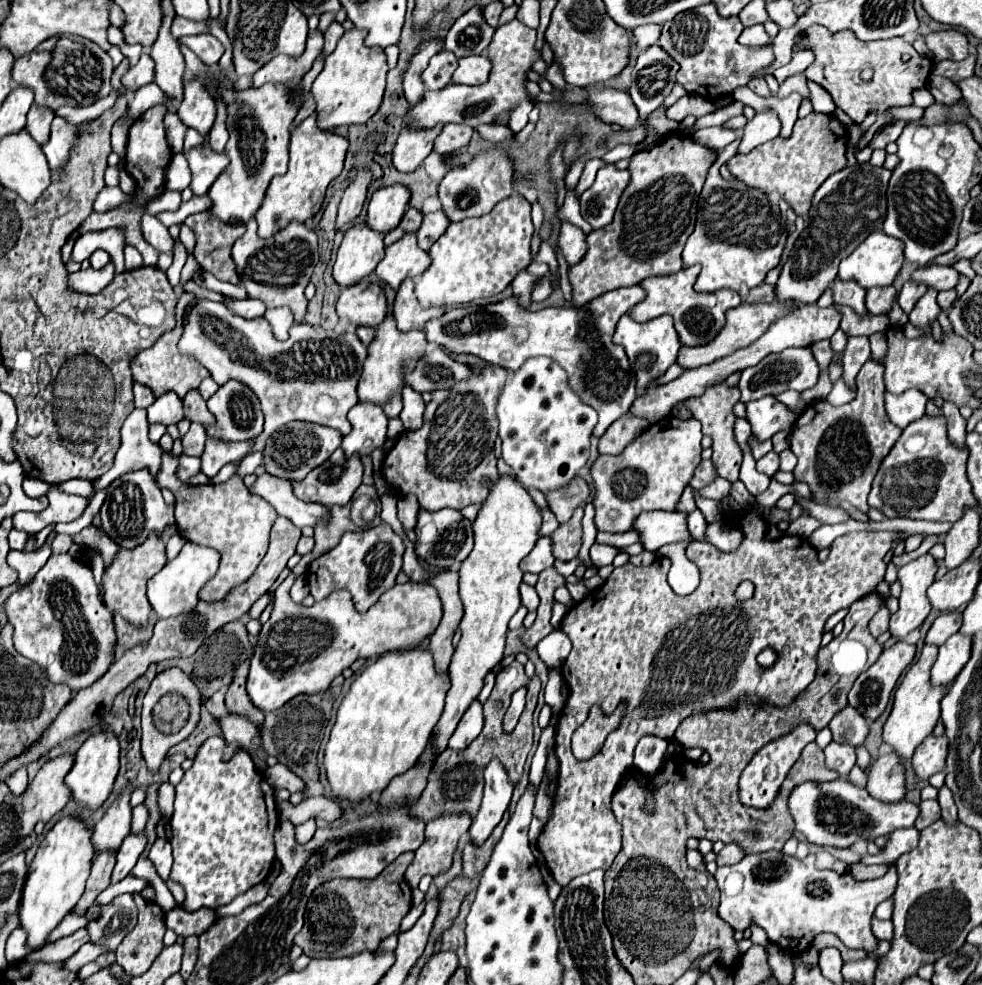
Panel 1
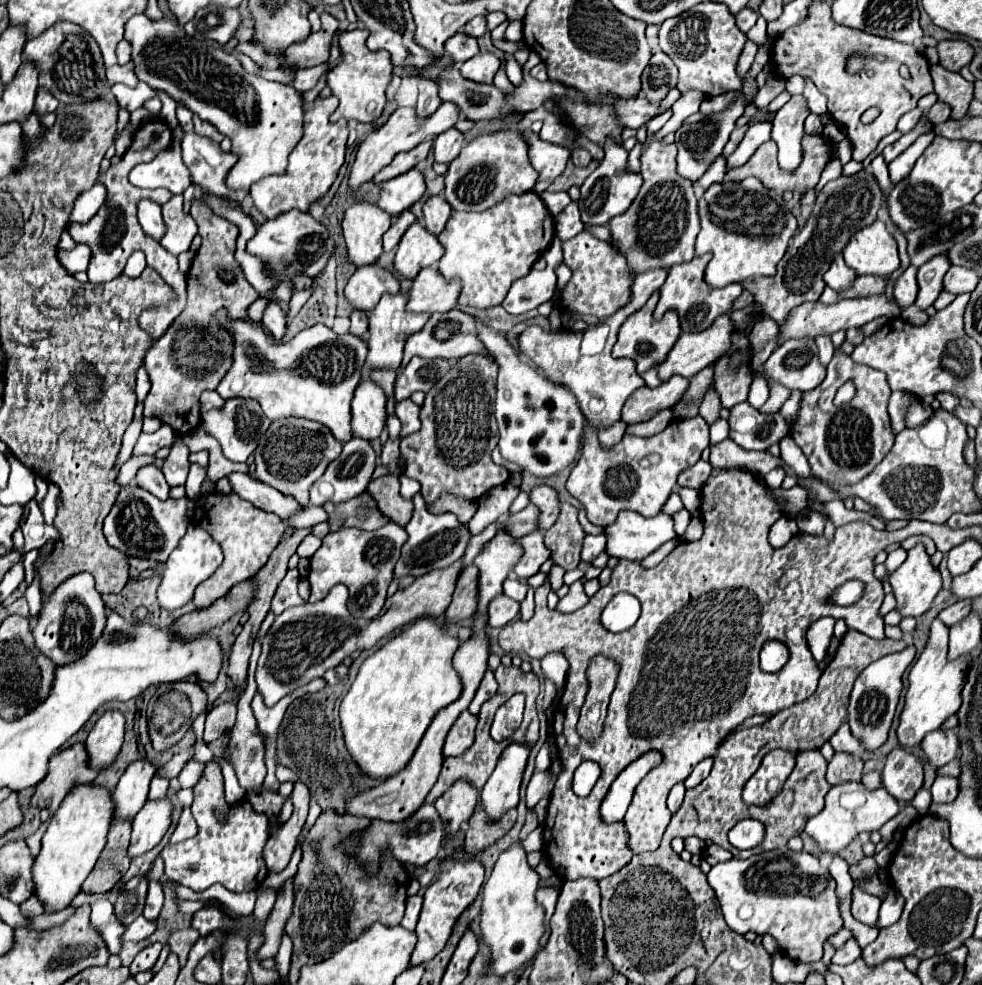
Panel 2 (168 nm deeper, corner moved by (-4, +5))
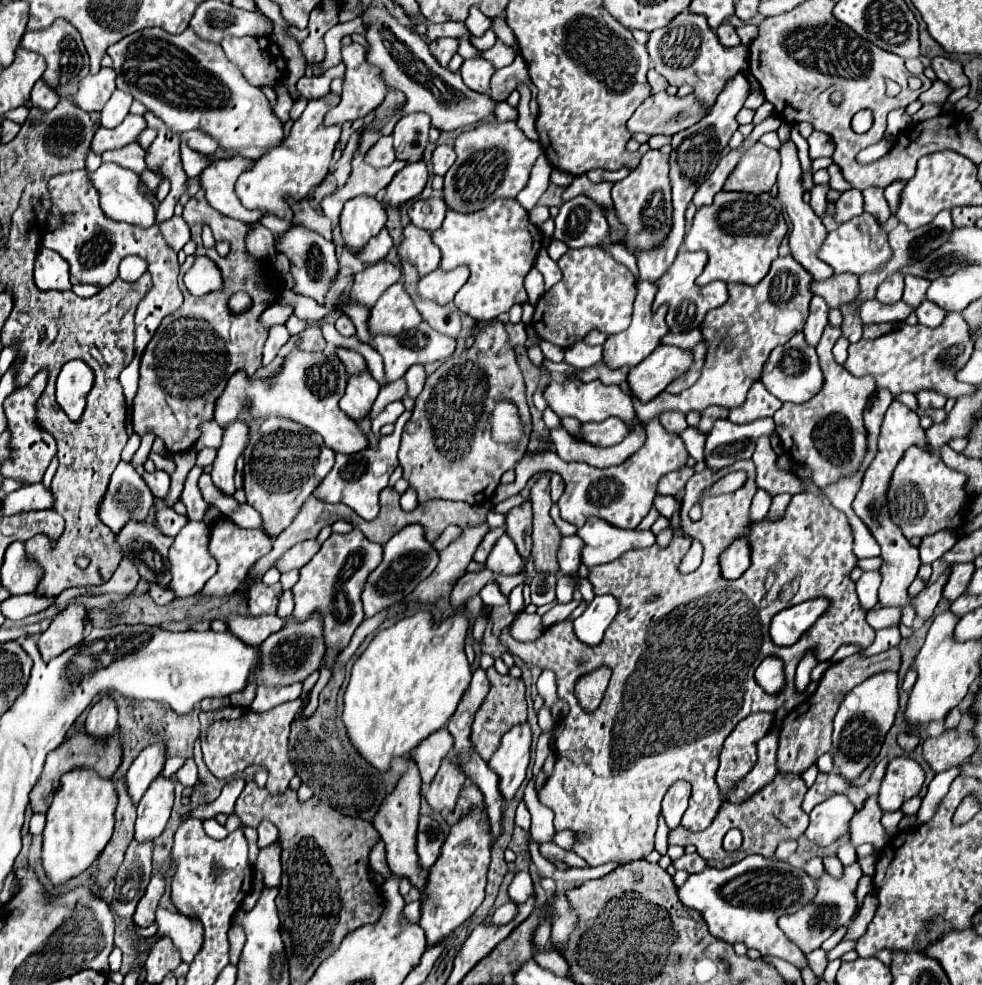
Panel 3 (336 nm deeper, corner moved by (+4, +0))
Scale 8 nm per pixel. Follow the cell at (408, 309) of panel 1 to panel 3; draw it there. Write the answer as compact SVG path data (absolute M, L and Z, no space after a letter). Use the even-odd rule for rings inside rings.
M464 265L456 267L448 273L442 269L436 269L436 271L420 277L416 293L420 299L428 299L438 305L448 305L454 299L456 291L466 283L468 273L470 271Z

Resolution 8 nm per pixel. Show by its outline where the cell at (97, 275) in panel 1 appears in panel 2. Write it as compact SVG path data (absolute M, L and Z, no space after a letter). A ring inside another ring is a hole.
M154 120L154 122L148 122L144 124L136 136L134 136L134 142L132 146L128 148L128 152L122 156L122 160L118 164L112 164L108 168L108 172L100 172L98 176L98 182L104 182L106 186L106 202L102 204L102 208L98 210L98 214L86 222L86 224L71 224L68 227L68 232L72 236L72 240L76 244L86 244L92 252L90 256L90 264L88 264L88 278L90 282L94 284L100 284L100 282L110 282L114 280L116 276L122 274L122 268L128 260L128 254L132 254L134 250L142 250L146 254L146 260L148 260L148 266L152 266L156 272L162 274L164 282L176 292L176 301L170 300L162 306L154 306L146 308L140 318L138 318L138 324L140 328L150 336L150 338L158 338L162 332L166 331L166 328L172 324L172 320L183 311L186 306L186 276L180 272L178 268L178 260L174 254L168 254L168 250L164 250L160 246L158 240L150 238L148 234L144 234L142 226L138 224L138 218L136 218L136 202L140 198L148 198L148 200L154 200L154 202L168 202L172 198L170 190L166 188L156 188L156 190L144 190L144 188L136 188L128 182L128 174L130 170L136 166L136 164L142 164L142 162L152 162L156 158L156 154L160 150L166 150L172 142L172 132L168 130L168 126L160 120Z

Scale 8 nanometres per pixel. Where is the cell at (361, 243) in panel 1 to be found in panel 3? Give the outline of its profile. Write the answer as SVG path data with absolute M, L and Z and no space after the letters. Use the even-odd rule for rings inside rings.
M360 195L350 199L340 215L340 229L346 247L356 253L362 251L366 243L380 233L386 219L386 209L374 197Z

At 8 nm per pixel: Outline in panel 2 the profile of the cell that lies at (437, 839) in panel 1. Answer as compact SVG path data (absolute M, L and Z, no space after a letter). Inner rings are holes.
M458 780L456 784L452 784L452 788L446 790L446 794L436 800L434 806L442 822L446 824L446 832L454 834L462 824L468 822L476 804L476 790L466 780Z

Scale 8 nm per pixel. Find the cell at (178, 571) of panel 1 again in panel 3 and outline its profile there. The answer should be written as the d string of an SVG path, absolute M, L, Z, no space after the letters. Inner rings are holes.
M188 521L182 527L182 531L174 537L174 543L168 553L168 561L170 561L170 573L172 573L170 589L174 591L174 595L180 599L198 595L204 583L216 573L216 561L208 553L208 525L202 521Z

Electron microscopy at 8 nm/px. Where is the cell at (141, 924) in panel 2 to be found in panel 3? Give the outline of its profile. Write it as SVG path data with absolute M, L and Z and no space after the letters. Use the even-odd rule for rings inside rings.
M164 907L157 908L158 935L172 935L174 945L182 951L182 961L192 963L198 951L202 949L204 943L204 927L196 917L188 917L182 913L168 911Z

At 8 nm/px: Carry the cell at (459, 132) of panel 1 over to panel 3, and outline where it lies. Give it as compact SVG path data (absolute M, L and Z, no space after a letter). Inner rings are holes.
M438 145L432 153L432 167L434 167L434 175L446 175L446 171L452 167L456 159L456 153L452 147L448 145Z

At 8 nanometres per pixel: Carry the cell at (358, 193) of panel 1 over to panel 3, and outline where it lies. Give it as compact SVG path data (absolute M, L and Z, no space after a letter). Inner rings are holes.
M384 135L378 139L378 143L374 143L370 149L368 149L368 155L364 155L364 161L368 165L376 165L376 167L382 167L382 165L390 165L394 161L394 151L392 151L392 135Z

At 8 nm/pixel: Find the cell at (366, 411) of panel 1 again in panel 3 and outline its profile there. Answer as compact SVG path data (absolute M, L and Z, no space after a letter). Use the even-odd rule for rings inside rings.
M362 373L358 377L350 377L346 393L340 399L340 409L350 419L360 423L370 413L376 397L378 397L378 391L380 391L380 385L372 375Z

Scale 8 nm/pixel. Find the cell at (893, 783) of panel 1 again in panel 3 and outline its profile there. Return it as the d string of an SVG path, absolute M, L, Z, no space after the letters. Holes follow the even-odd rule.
M894 757L880 785L878 805L882 811L898 811L904 801L920 793L924 783L922 767L910 757Z

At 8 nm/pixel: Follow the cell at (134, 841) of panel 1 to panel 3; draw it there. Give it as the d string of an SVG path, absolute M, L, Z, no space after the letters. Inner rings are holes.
M156 777L154 783L144 793L138 805L138 819L136 819L136 833L134 839L144 843L148 839L156 839L166 829L174 803L174 785L170 779Z

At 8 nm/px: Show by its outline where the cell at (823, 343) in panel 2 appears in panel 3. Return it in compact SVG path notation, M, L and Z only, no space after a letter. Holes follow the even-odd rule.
M814 295L812 301L810 301L810 315L808 315L806 325L802 329L808 345L816 347L816 343L820 341L822 331L824 331L826 325L828 325L828 305L824 303L824 299Z

